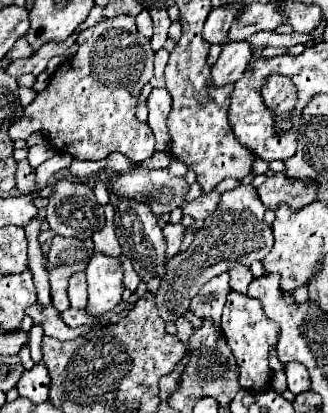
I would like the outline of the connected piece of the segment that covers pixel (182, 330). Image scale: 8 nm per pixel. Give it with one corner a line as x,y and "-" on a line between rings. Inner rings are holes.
183,315
175,321
175,327
177,327
177,331
175,331
175,337
183,343
183,345
189,345
189,339
191,339
191,335
195,333
195,327
191,325
191,321
189,319
185,319

